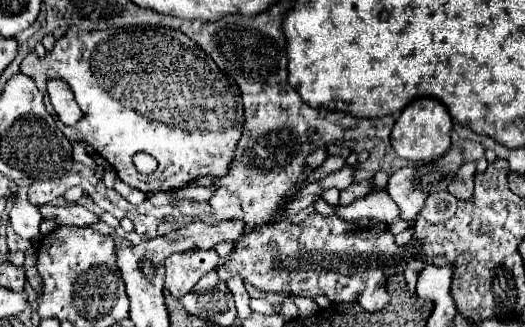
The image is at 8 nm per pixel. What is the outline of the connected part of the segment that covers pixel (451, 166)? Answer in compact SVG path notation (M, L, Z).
M450 148L444 156L428 162L428 164L422 164L422 166L406 166L398 172L394 172L390 176L390 182L388 182L388 194L390 198L398 204L400 208L400 216L402 220L414 220L416 214L422 210L424 206L424 200L428 194L432 192L438 192L438 190L446 190L450 182L454 182L456 174L458 174L458 168L464 164L464 152L460 148Z

